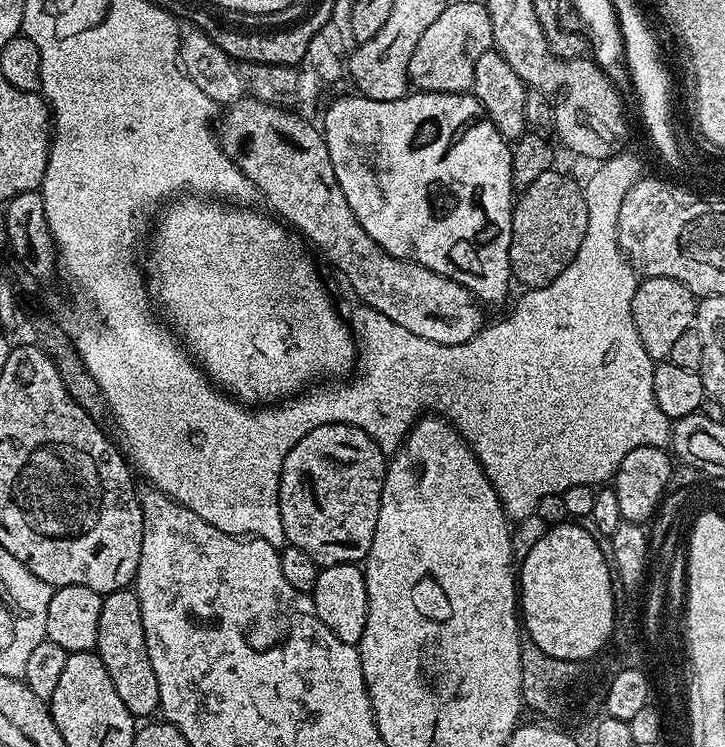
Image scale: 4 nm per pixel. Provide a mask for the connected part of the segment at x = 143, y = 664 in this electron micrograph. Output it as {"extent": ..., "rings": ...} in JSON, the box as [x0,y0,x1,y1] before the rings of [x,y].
{"extent":[94,591,159,718],"rings":[[[135,591],[110,592],[104,596],[94,651],[102,658],[102,666],[106,666],[106,674],[110,674],[114,690],[118,690],[118,698],[122,698],[132,716],[143,718],[159,709],[158,678],[154,678],[154,666],[150,666],[142,626],[142,606],[138,606]]]}

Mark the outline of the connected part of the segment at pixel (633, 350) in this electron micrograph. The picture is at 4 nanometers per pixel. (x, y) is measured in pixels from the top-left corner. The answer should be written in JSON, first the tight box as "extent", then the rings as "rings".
{"extent":[75,150,662,550],"rings":[[[624,150],[619,155],[603,161],[597,167],[600,169],[588,181],[586,179],[583,181],[582,187],[588,211],[586,238],[582,238],[582,246],[578,246],[578,254],[574,254],[574,262],[570,262],[570,266],[566,266],[566,270],[562,270],[562,274],[558,274],[558,278],[554,278],[554,282],[541,288],[529,288],[521,291],[522,294],[520,301],[516,304],[516,309],[505,320],[496,320],[493,324],[492,321],[485,323],[477,336],[458,346],[446,346],[438,342],[430,342],[426,338],[418,338],[418,334],[410,334],[410,330],[406,330],[406,326],[398,326],[394,322],[390,322],[390,318],[386,318],[386,314],[367,306],[356,306],[360,308],[353,310],[352,320],[350,316],[350,327],[352,335],[355,336],[357,345],[359,345],[359,371],[343,382],[333,383],[336,384],[333,388],[316,386],[303,394],[297,394],[277,403],[275,406],[255,408],[229,396],[227,392],[211,383],[205,376],[203,368],[196,363],[188,349],[162,324],[92,324],[85,328],[76,328],[78,339],[75,352],[80,361],[84,363],[85,370],[92,375],[94,382],[99,386],[101,397],[106,401],[106,408],[108,404],[117,426],[120,427],[120,436],[124,439],[122,448],[131,467],[139,475],[141,472],[149,480],[147,483],[151,487],[157,488],[159,492],[164,492],[170,499],[178,501],[182,506],[194,510],[194,514],[198,514],[198,518],[202,518],[206,522],[210,522],[210,526],[218,526],[218,530],[231,536],[265,540],[277,550],[285,547],[286,544],[282,530],[282,514],[280,513],[280,475],[282,466],[286,462],[286,454],[290,454],[290,450],[302,437],[310,434],[310,430],[318,430],[318,426],[323,424],[349,424],[360,428],[385,454],[395,454],[400,451],[402,441],[407,437],[410,426],[421,419],[425,413],[429,412],[447,420],[460,433],[460,439],[471,447],[486,478],[498,494],[505,516],[512,522],[526,519],[547,496],[559,497],[566,490],[570,490],[570,486],[579,484],[600,486],[611,481],[616,475],[618,466],[622,466],[622,458],[626,458],[626,454],[630,454],[630,450],[638,450],[638,446],[660,448],[660,434],[658,434],[658,430],[652,428],[652,418],[662,414],[662,412],[652,412],[656,364],[650,358],[650,354],[646,354],[646,346],[642,346],[642,338],[638,338],[638,330],[634,326],[632,317],[632,299],[638,283],[638,273],[628,263],[618,242],[618,210],[622,210],[622,198],[626,198],[630,186],[642,176],[639,158],[631,156],[629,152]]]}

